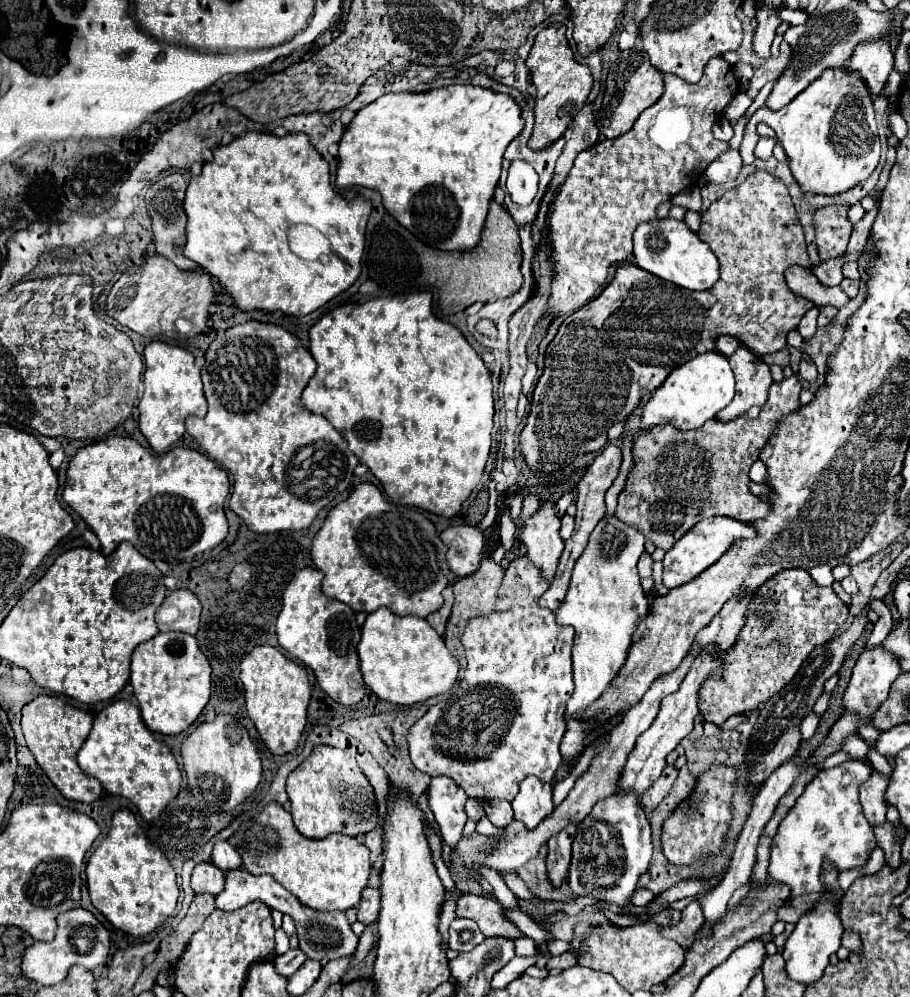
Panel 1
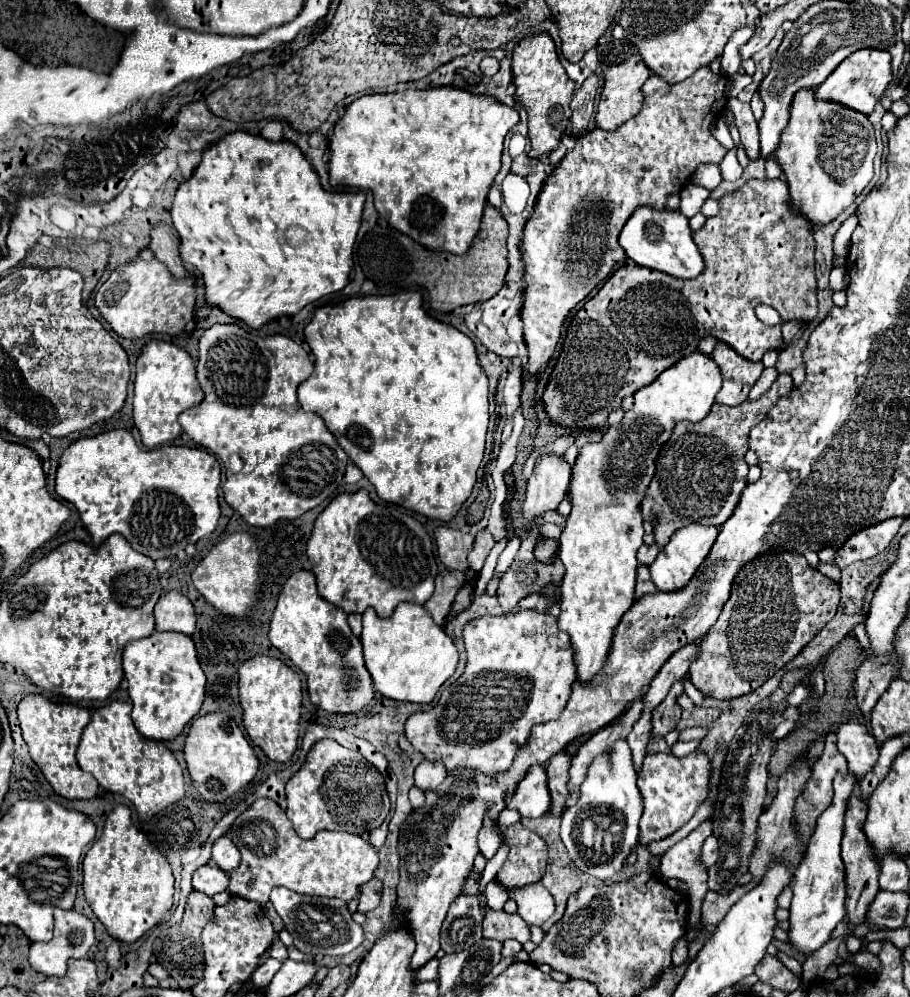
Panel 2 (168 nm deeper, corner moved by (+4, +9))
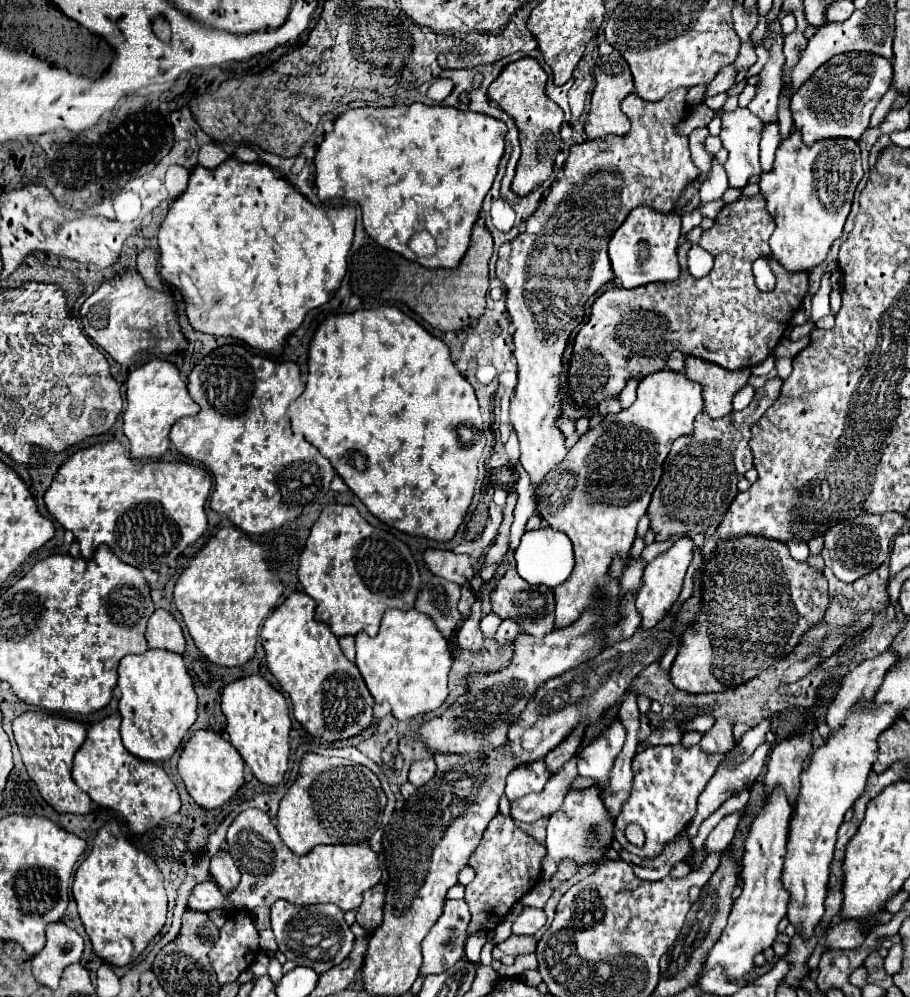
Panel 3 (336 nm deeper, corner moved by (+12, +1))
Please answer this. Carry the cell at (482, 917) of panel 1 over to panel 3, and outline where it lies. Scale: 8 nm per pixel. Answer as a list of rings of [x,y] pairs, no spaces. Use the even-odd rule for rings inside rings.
[[[511,936],[493,948],[493,958],[501,960],[507,954],[511,954],[511,956],[531,954],[531,952],[535,952],[535,946],[537,946],[535,936]]]

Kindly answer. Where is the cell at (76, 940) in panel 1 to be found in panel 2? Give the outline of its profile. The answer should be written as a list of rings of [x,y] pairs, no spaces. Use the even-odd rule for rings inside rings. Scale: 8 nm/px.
[[[55,910],[55,932],[49,942],[33,942],[29,948],[29,964],[33,970],[45,976],[65,976],[69,958],[87,956],[89,948],[95,942],[93,920],[77,910]]]

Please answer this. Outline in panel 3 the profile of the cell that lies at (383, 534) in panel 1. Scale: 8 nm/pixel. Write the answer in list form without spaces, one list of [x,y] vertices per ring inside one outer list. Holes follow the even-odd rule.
[[[341,504],[327,506],[321,512],[319,520],[313,524],[305,550],[299,558],[297,576],[303,586],[303,592],[317,602],[315,618],[327,624],[337,638],[357,636],[359,632],[375,636],[379,632],[383,612],[387,608],[401,608],[401,610],[413,608],[413,602],[419,592],[419,570],[409,548],[391,532],[379,530],[371,526],[367,520],[363,520],[355,506],[341,506]]]

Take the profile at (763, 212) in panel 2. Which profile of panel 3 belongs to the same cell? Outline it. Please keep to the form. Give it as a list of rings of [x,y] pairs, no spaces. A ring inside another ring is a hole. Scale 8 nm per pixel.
[[[755,194],[753,198],[739,198],[737,202],[727,204],[727,206],[721,210],[721,214],[715,218],[713,228],[711,228],[711,230],[705,230],[703,236],[701,236],[701,240],[697,242],[703,250],[707,250],[707,252],[715,258],[713,270],[711,270],[707,276],[703,276],[703,278],[693,278],[693,276],[689,274],[689,270],[687,270],[687,252],[689,252],[689,248],[691,248],[691,242],[683,240],[683,244],[679,244],[679,248],[677,248],[677,250],[679,250],[679,266],[681,266],[681,276],[679,276],[677,280],[673,280],[673,282],[653,282],[653,284],[645,284],[645,286],[639,286],[639,288],[633,288],[633,290],[625,290],[625,288],[617,288],[617,286],[615,286],[615,288],[603,292],[603,294],[595,300],[595,304],[593,304],[593,312],[591,312],[589,322],[587,322],[587,324],[579,330],[579,334],[575,336],[573,358],[571,358],[571,366],[569,366],[569,378],[567,378],[567,380],[569,380],[569,396],[571,396],[577,404],[581,404],[581,406],[597,406],[601,400],[605,400],[605,398],[609,398],[609,396],[617,396],[617,394],[623,390],[623,386],[625,386],[625,382],[627,382],[629,378],[641,380],[641,378],[645,378],[645,376],[649,376],[649,374],[653,374],[653,372],[663,370],[663,368],[665,368],[665,358],[667,358],[673,350],[679,350],[679,352],[683,352],[683,354],[687,354],[687,356],[703,358],[703,360],[713,362],[713,364],[717,364],[717,366],[723,366],[723,368],[727,368],[727,370],[753,368],[753,366],[757,366],[759,362],[763,362],[767,356],[771,356],[773,350],[775,350],[775,346],[779,344],[779,340],[781,340],[783,334],[785,334],[785,328],[787,328],[787,322],[789,322],[791,314],[793,314],[797,308],[801,308],[801,302],[803,302],[803,298],[807,296],[807,288],[809,288],[809,278],[807,278],[807,274],[785,274],[785,270],[781,270],[781,266],[777,266],[777,262],[773,262],[773,260],[769,258],[769,238],[771,238],[771,234],[773,234],[773,218],[769,218],[769,214],[765,212],[765,200],[763,200],[759,194]],[[761,256],[769,258],[769,266],[771,266],[771,270],[775,270],[777,286],[775,286],[773,292],[761,292],[761,290],[757,290],[757,286],[755,286],[755,282],[753,282],[751,266],[753,266],[753,262],[755,262],[757,258],[761,258]]]

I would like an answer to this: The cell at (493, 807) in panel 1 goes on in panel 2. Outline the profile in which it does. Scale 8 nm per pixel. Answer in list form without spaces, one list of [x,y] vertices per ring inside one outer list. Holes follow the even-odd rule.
[[[487,818],[483,830],[479,832],[479,852],[489,860],[495,856],[499,844],[501,844],[501,840],[497,834],[497,820],[493,822],[491,818]]]

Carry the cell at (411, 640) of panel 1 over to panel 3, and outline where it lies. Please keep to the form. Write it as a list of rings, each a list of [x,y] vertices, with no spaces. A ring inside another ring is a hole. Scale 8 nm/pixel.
[[[387,610],[383,614],[379,634],[373,638],[365,632],[357,634],[355,648],[355,664],[371,696],[377,704],[387,702],[397,720],[409,720],[419,714],[427,714],[445,702],[449,694],[447,676],[453,654],[449,642],[441,636],[429,616],[417,610]]]

